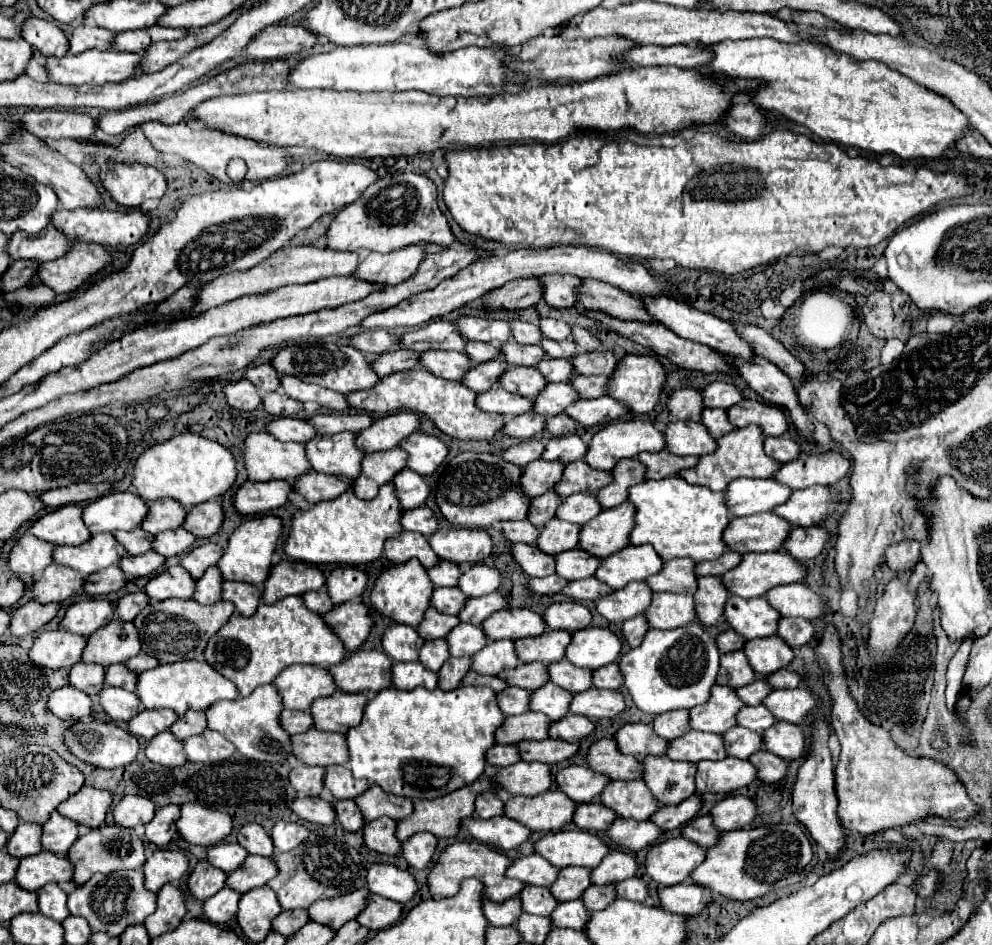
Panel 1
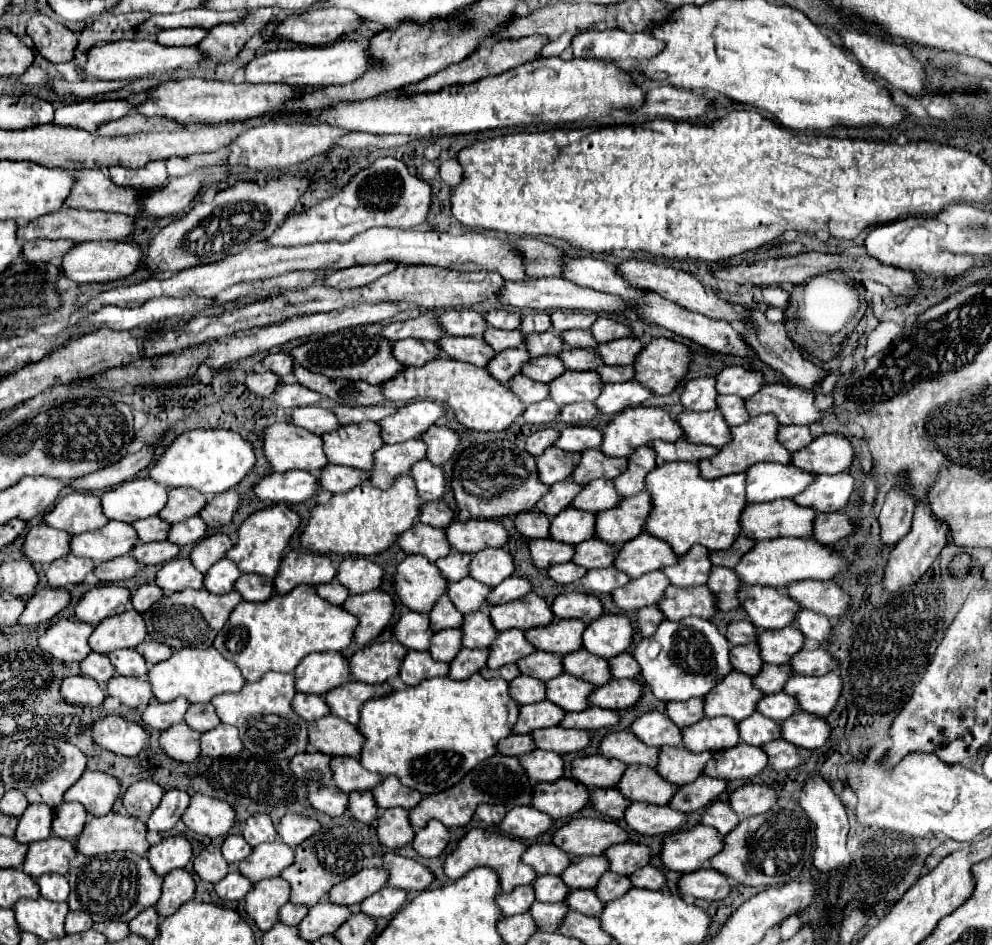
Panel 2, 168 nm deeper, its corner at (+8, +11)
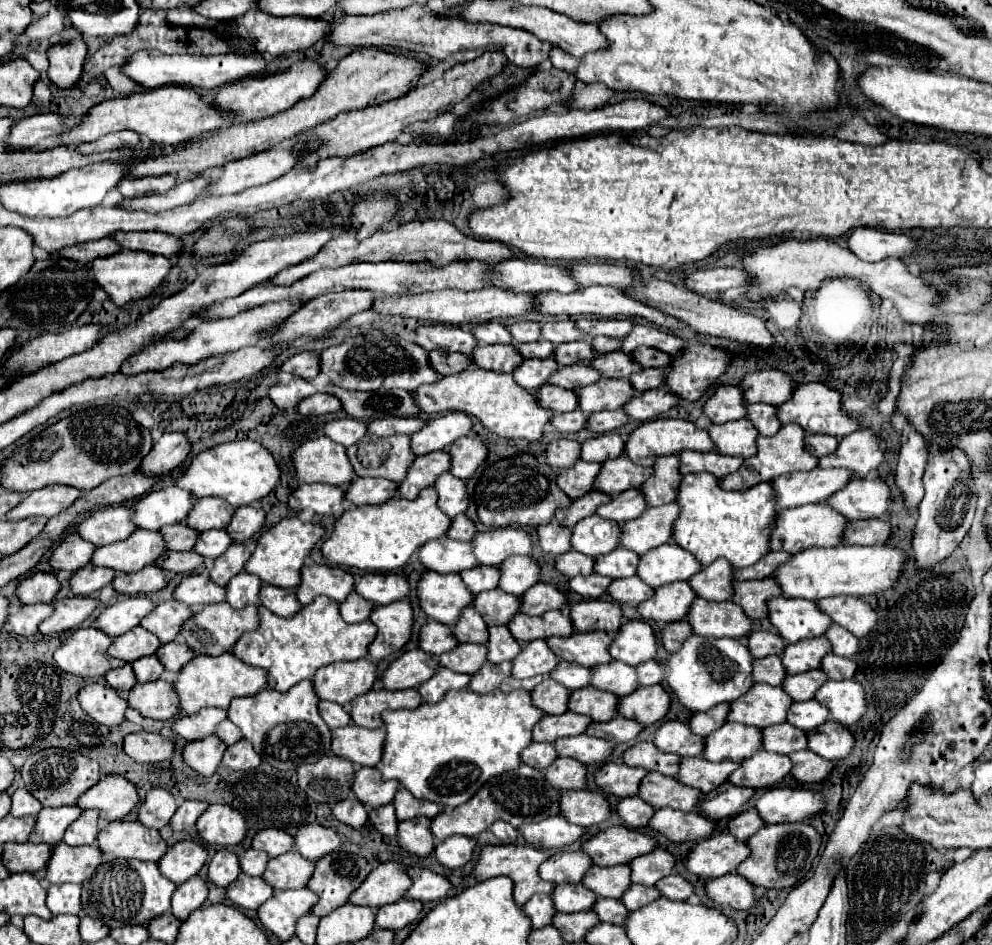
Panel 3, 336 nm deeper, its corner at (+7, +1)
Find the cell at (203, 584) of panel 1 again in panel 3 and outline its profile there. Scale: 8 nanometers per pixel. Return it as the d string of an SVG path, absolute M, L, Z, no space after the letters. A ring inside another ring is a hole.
M239 573L225 587L227 589L227 603L233 609L243 609L245 605L259 605L259 587L261 587L261 581L255 575Z

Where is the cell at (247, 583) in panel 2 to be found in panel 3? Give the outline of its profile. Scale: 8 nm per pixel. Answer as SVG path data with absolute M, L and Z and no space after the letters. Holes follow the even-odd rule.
M271 585L261 587L261 605L279 617L291 617L301 609L295 597L295 589L281 589Z

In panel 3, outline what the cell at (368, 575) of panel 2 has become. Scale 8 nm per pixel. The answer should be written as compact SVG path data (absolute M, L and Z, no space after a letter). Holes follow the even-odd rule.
M367 573L355 583L355 593L373 601L377 607L393 601L401 601L409 593L405 577L395 573Z

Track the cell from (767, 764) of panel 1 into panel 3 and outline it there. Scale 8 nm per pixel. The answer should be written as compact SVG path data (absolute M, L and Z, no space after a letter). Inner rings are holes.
M807 749L791 753L789 759L793 761L791 777L801 781L801 783L819 783L833 769L831 761L825 761L819 755L815 755L813 751L807 751Z

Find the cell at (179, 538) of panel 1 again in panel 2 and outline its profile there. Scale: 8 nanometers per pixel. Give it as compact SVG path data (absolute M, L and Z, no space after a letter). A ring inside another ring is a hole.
M200 517L186 519L184 523L172 525L172 535L168 537L168 541L176 545L196 545L206 537L206 531L208 531L208 525Z

